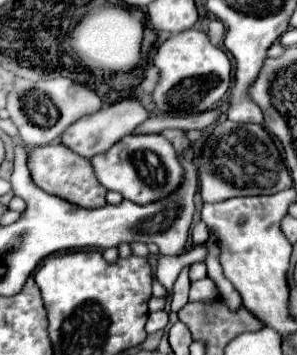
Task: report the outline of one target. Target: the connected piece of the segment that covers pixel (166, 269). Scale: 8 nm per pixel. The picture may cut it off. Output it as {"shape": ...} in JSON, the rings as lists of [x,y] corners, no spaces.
{"shape":[[[208,243],[180,256],[161,256],[157,262],[156,277],[167,293],[170,293],[182,268],[196,262],[205,262],[206,255],[208,255]]]}

